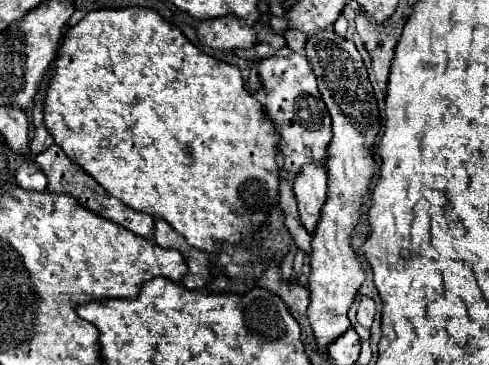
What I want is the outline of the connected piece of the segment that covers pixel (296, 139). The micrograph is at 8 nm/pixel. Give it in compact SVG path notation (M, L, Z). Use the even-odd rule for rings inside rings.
M290 47L278 49L272 57L260 59L256 63L246 87L276 123L276 129L280 133L280 153L284 157L284 169L288 173L296 175L300 167L310 161L324 163L326 147L332 139L330 115L316 89L316 75L312 73L312 67L304 55L292 51Z

